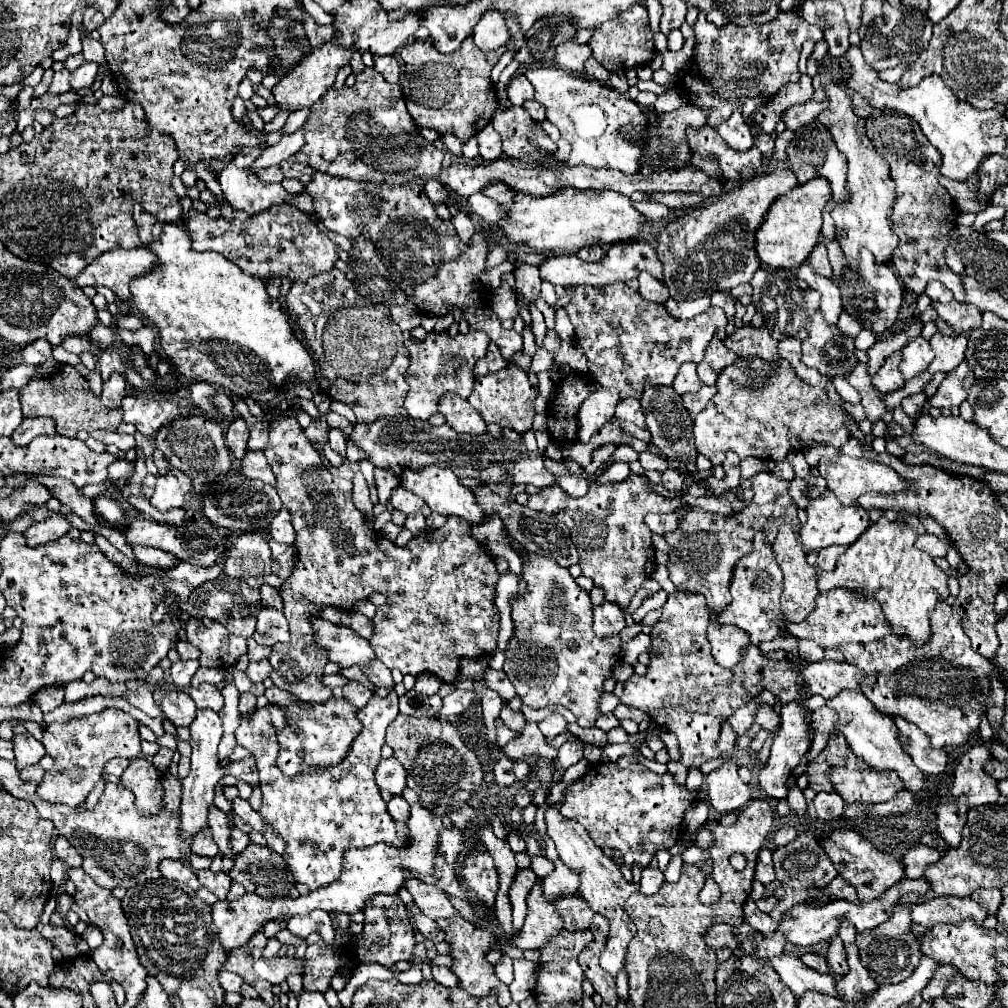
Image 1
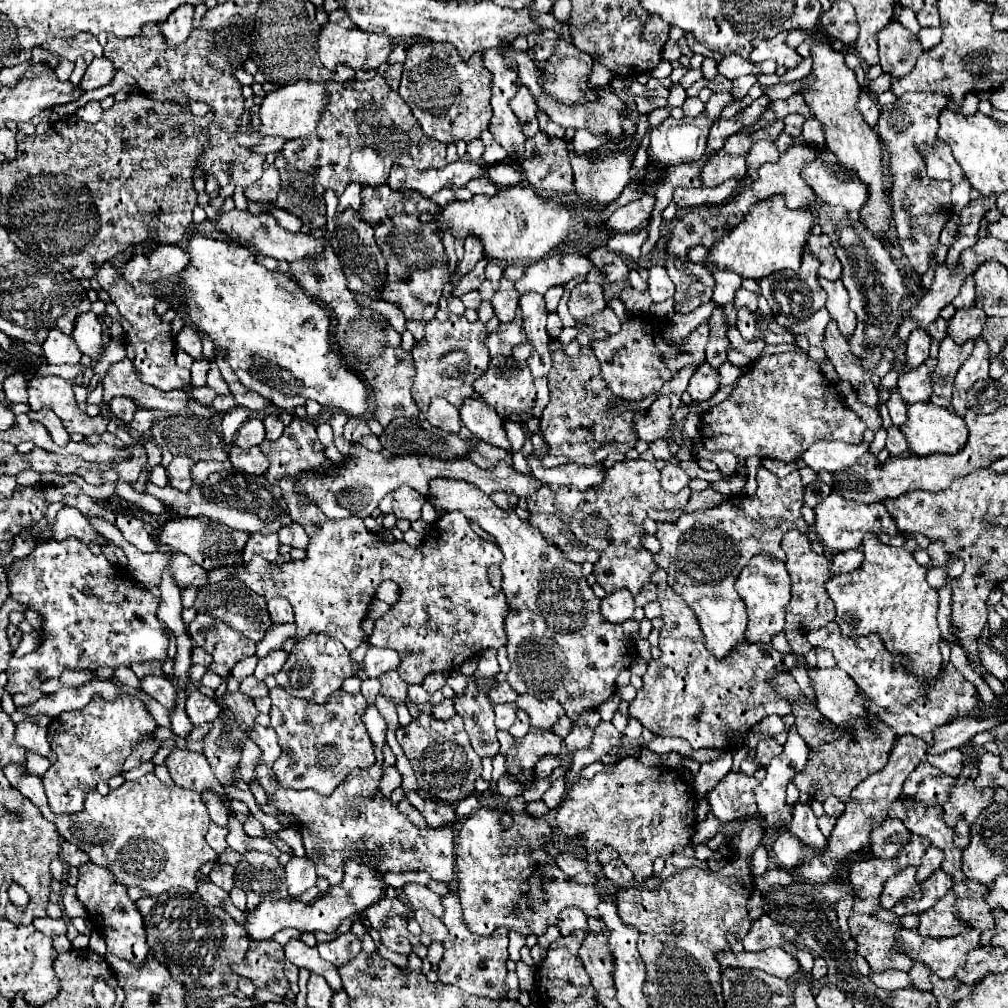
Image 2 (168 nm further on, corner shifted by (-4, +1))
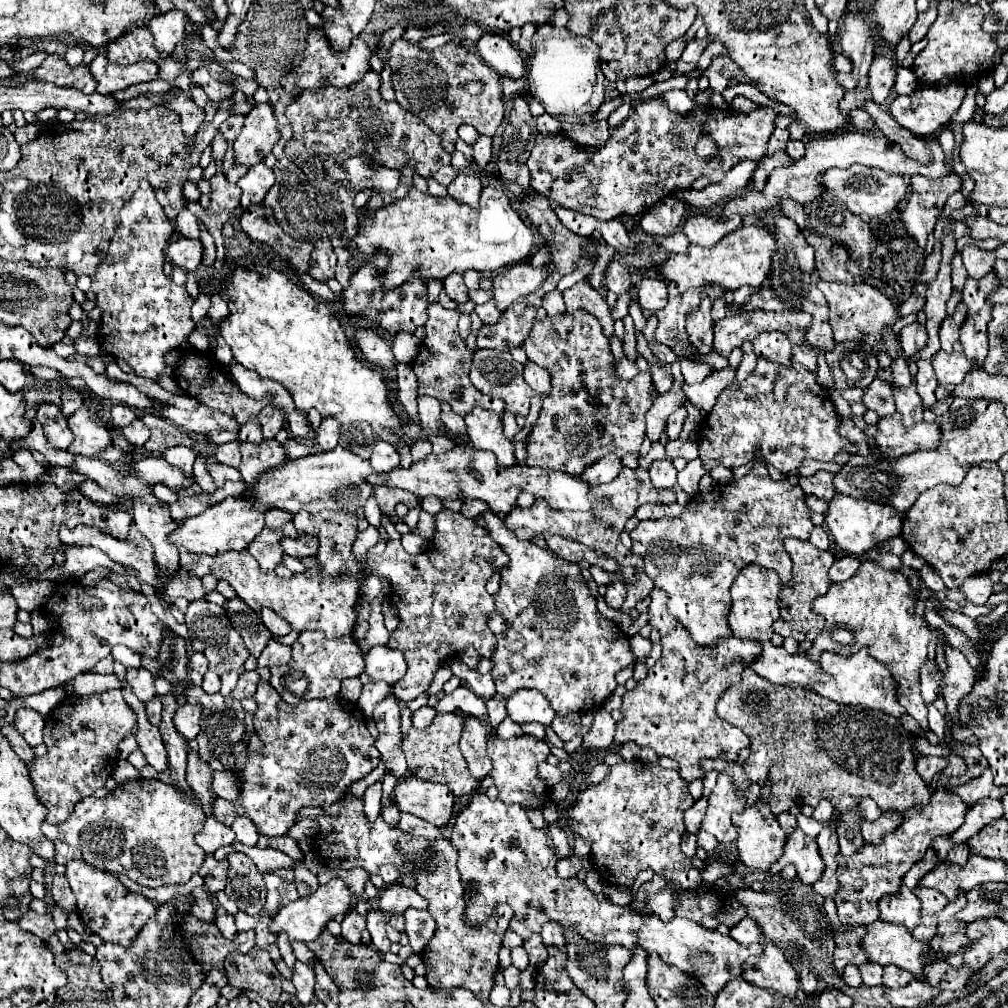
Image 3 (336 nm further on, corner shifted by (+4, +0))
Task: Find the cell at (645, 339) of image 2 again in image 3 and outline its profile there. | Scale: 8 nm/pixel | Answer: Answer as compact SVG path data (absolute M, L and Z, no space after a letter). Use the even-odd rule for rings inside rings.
M622 358L620 362L616 362L616 372L618 372L618 378L634 378L638 368L628 358Z

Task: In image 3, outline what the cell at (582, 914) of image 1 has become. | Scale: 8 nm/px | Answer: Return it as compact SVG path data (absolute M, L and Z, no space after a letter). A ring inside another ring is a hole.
M548 922L542 928L542 938L544 938L546 946L564 946L566 944L564 930L560 926L556 926L556 922Z

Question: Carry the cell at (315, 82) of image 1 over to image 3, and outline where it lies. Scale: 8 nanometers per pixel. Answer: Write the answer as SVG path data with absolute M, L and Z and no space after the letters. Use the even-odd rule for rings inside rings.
M258 104L244 120L244 128L234 140L234 164L254 166L270 154L272 146L278 142L280 134L276 130L276 118L270 104Z

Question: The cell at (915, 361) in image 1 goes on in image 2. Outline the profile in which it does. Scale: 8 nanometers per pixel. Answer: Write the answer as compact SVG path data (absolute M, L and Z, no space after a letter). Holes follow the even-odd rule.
M928 357L920 367L904 373L898 377L898 387L902 391L904 403L912 405L918 401L928 401L932 395L932 375L938 361L934 357Z

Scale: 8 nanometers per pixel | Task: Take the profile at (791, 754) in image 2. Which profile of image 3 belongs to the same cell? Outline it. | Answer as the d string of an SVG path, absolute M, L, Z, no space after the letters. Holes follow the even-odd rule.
M752 804L734 818L734 826L738 828L738 860L750 870L768 872L782 856L786 844L784 830L780 828L776 816L772 816L766 804Z

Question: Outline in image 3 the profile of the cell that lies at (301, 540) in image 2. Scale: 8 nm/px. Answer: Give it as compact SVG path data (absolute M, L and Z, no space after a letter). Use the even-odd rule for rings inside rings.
M300 536L300 538L284 538L282 540L284 552L294 558L308 558L318 552L318 538L316 536Z

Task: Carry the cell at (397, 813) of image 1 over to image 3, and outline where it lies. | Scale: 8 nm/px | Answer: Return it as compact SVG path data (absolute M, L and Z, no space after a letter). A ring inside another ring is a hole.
M400 814L400 830L410 838L428 840L430 856L426 864L414 866L412 876L416 880L416 892L428 900L428 912L436 920L436 932L432 940L422 950L422 962L426 966L426 980L432 988L450 992L454 988L470 990L478 1000L488 1002L488 994L494 986L494 974L498 970L498 950L502 948L504 932L514 916L510 906L498 904L496 910L486 918L484 924L470 926L464 922L464 892L466 884L460 880L456 860L458 850L452 846L448 836L444 836L436 826L422 822L422 818L414 818L412 814Z

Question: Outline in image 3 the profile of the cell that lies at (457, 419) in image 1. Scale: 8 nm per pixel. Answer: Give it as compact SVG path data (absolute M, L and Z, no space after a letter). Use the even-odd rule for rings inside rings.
M478 408L466 414L464 420L468 426L470 442L474 444L476 450L492 450L498 456L500 466L518 464L514 456L514 444L504 436L502 420L496 412Z

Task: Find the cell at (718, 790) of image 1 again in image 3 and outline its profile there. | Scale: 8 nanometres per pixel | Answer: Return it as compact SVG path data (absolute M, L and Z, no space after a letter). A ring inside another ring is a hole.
M726 774L718 776L718 784L708 798L708 810L702 820L702 830L716 836L718 842L732 842L736 838L732 816L744 810L746 800L736 796L732 778Z

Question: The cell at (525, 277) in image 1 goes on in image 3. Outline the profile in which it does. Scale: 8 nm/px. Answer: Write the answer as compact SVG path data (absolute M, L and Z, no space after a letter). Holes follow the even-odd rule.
M528 362L524 366L524 378L526 378L526 384L532 386L532 390L540 396L546 396L550 394L552 390L552 384L550 384L550 376L546 374L546 370L542 370L540 366L534 366L532 362Z

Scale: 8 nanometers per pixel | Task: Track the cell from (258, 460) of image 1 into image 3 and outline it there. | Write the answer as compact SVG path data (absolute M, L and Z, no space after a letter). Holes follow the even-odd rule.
M226 442L214 448L212 456L216 458L216 462L238 468L240 466L240 450L238 450L238 442Z

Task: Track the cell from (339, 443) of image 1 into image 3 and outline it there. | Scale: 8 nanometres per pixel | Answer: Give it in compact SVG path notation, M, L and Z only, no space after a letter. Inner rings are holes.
M324 418L316 436L316 440L320 442L320 448L332 450L338 444L338 432L340 432L340 422L334 418Z

